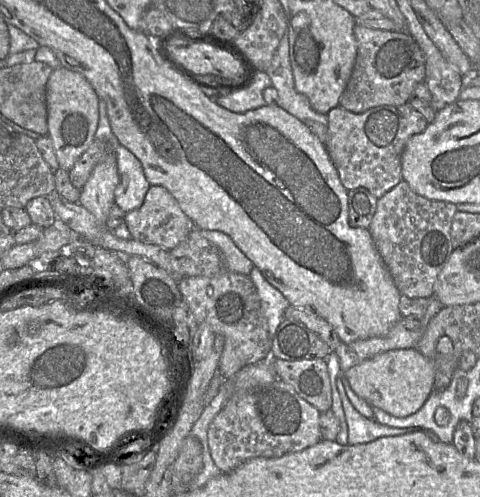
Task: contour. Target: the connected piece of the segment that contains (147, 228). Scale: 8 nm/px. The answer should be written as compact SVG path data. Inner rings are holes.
M151 185L149 187L143 204L139 208L126 213L124 222L132 239L158 245L168 251L182 243L194 228L192 221L180 208L171 193L158 185Z

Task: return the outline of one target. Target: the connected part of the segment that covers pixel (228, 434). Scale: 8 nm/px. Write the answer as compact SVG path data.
M280 379L249 390L239 390L227 400L209 426L208 444L213 461L222 473L229 473L252 458L279 458L288 453L302 451L322 440L320 414L290 385Z

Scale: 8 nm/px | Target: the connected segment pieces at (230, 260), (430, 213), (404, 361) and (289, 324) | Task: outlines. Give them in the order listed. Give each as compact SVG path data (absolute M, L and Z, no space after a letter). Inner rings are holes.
M199 229L199 231L203 238L209 240L219 249L225 269L242 275L250 275L254 267L253 263L228 235L217 230Z
M404 180L378 198L377 209L368 230L403 296L426 299L434 296L437 277L453 252L451 224L456 212L456 204L425 198L414 192Z
M416 348L395 349L351 367L345 376L352 390L370 406L401 418L418 411L428 399L433 390L435 369Z
M285 318L273 336L271 359L325 359L330 352L330 347L315 332L297 320Z

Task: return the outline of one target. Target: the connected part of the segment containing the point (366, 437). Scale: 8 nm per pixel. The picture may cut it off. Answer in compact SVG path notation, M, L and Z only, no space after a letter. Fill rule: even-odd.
M341 377L336 379L337 390L341 398L347 426L348 444L357 445L374 441L380 437L398 436L411 432L422 432L434 441L439 441L438 436L431 430L422 427L397 428L385 426L374 419L361 415L349 401Z

